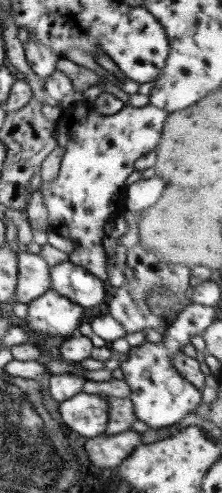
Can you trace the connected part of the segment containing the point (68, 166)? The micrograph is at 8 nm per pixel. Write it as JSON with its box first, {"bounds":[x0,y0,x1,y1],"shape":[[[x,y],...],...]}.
{"bounds":[38,105,166,280],"shape":[[[152,105],[144,107],[123,106],[113,115],[98,115],[88,106],[88,115],[78,119],[78,109],[63,109],[56,122],[56,145],[63,148],[59,169],[50,182],[41,182],[38,191],[44,197],[46,220],[49,231],[75,242],[78,248],[68,254],[68,260],[76,267],[92,273],[96,279],[107,280],[104,270],[104,250],[102,239],[104,221],[110,221],[110,215],[116,207],[123,207],[126,183],[125,179],[133,172],[136,159],[152,151],[158,143],[160,129],[166,119],[166,111]]]}

